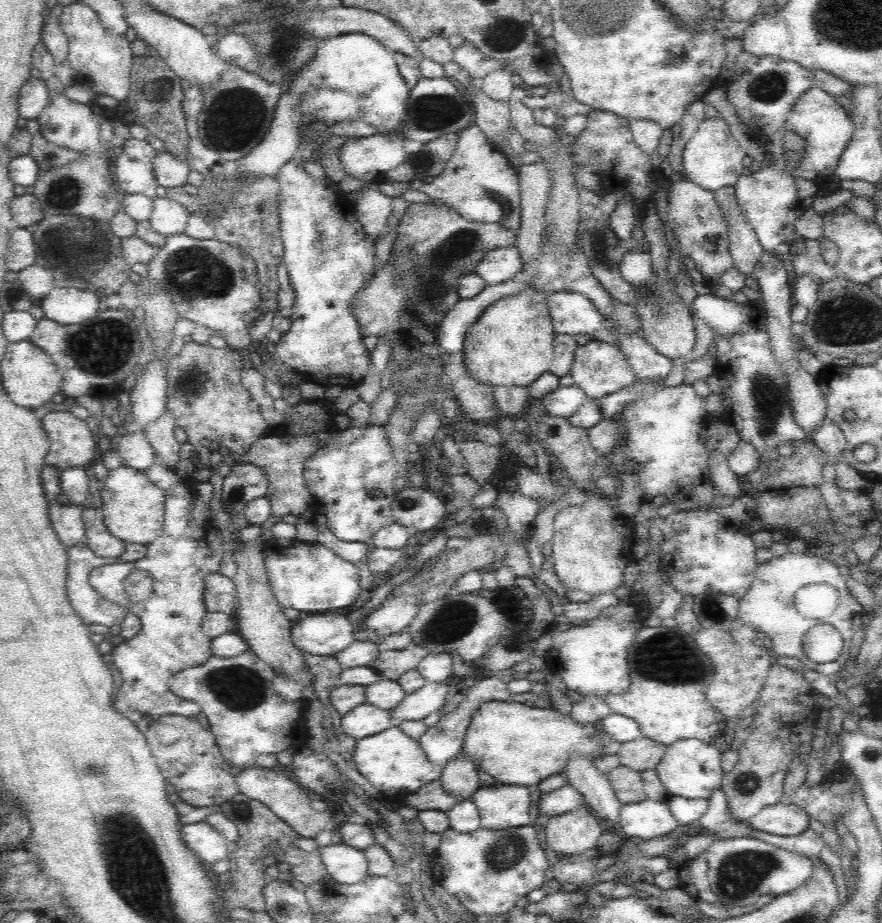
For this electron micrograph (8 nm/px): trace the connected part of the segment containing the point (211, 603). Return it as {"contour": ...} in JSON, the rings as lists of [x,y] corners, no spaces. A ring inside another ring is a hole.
{"contour":[[[219,572],[205,578],[204,603],[208,612],[222,612],[230,615],[237,611],[238,594],[233,578]]]}

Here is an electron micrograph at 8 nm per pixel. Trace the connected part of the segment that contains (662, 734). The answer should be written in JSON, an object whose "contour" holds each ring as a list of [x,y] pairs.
{"contour":[[[643,626],[635,638],[628,653],[629,675],[631,683],[626,692],[603,696],[610,712],[620,713],[638,723],[642,736],[655,740],[666,747],[682,739],[698,739],[712,744],[726,725],[725,716],[708,702],[705,692],[710,684],[713,664],[695,643],[695,638],[688,632],[676,627]]]}

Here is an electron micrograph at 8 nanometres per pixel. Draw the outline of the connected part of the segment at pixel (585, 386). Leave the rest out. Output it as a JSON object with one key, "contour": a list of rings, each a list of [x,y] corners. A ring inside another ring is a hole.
{"contour":[[[596,339],[576,347],[570,373],[573,376],[574,384],[586,393],[588,399],[595,401],[608,396],[612,392],[618,392],[620,388],[632,384],[636,378],[632,367],[626,361],[624,353],[620,351],[617,344]]]}

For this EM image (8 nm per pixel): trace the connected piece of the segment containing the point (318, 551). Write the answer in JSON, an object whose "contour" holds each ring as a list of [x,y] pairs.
{"contour":[[[273,538],[263,544],[266,571],[274,596],[283,608],[292,608],[301,614],[328,612],[332,608],[346,608],[358,598],[362,585],[358,564],[342,560],[332,549],[318,542],[304,543],[298,540]]]}

